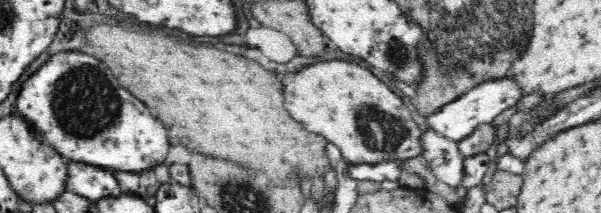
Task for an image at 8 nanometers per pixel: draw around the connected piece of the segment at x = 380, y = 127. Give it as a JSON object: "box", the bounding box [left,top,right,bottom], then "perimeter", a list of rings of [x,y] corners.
{"box":[282,59,422,164],"perimeter":[[[328,59],[298,67],[282,79],[284,109],[308,131],[320,133],[341,149],[346,163],[376,164],[409,160],[420,154],[422,130],[392,89],[362,65]]]}

